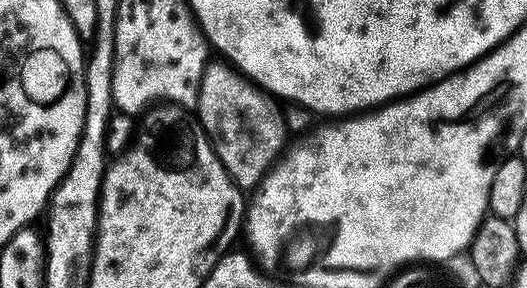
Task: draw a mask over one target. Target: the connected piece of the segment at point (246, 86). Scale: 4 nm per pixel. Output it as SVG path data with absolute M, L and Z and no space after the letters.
M227 62L219 63L209 63L202 74L194 112L236 185L242 190L252 190L285 151L284 136L289 135L289 130L284 125L284 108L277 97L265 92L243 72Z

